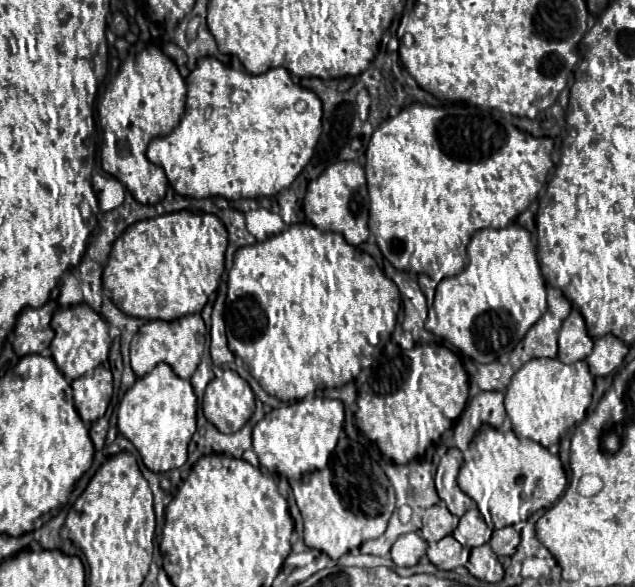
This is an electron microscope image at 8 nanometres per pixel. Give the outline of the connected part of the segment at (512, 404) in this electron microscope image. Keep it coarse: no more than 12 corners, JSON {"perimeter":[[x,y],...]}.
{"perimeter":[[529,360],[505,394],[513,432],[545,448],[593,400],[587,364]]}

